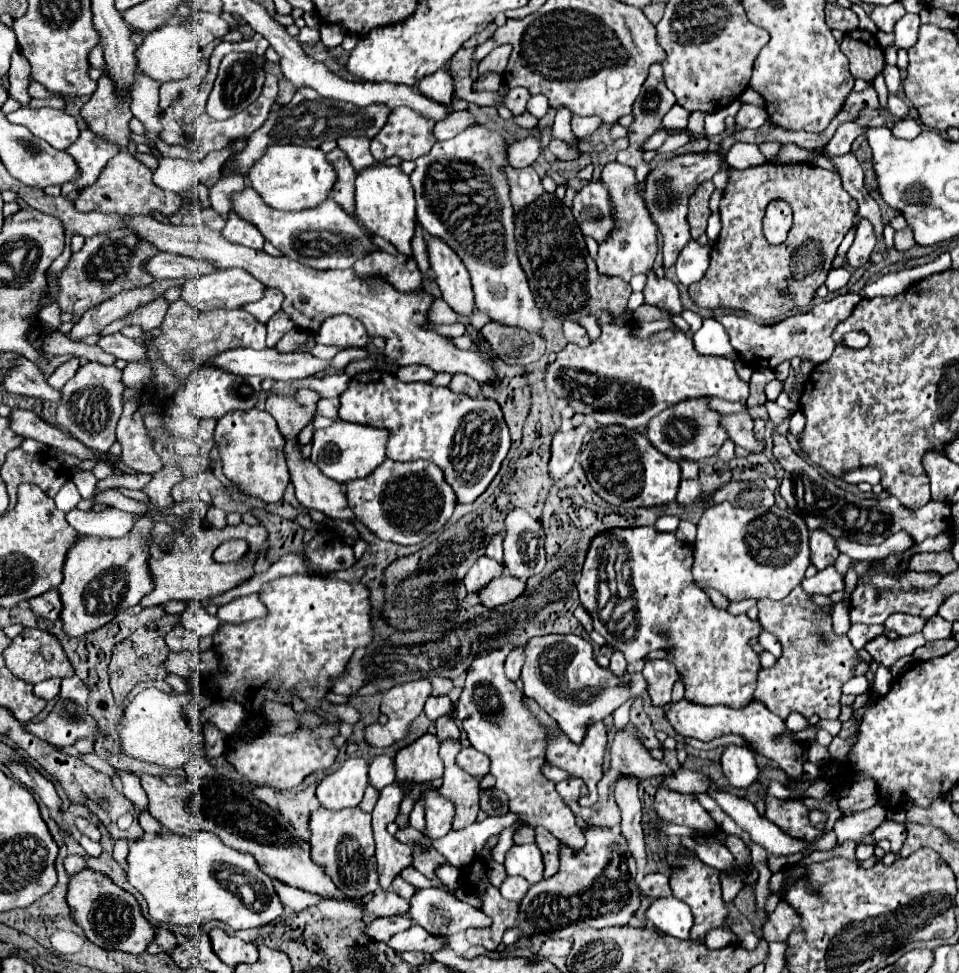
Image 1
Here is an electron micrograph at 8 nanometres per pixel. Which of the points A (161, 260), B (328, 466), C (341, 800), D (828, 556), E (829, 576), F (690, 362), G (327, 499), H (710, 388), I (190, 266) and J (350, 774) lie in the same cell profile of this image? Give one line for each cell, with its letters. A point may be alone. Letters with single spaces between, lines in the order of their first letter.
A I
B
C J
D
E
F H
G

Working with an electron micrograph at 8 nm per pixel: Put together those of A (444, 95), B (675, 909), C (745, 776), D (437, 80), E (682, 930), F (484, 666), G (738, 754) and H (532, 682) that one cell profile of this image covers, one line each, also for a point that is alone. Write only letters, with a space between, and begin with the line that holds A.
A D
B E
C G
F
H

